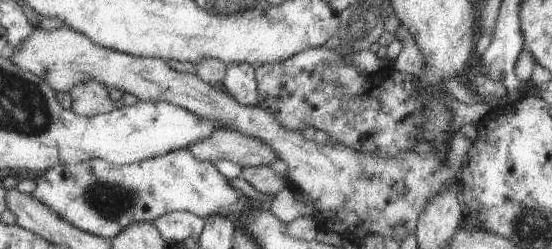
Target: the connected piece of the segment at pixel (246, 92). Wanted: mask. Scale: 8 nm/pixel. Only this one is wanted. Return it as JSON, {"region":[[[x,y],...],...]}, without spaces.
{"region":[[[227,63],[220,87],[243,105],[256,105],[255,70],[259,64]]]}

